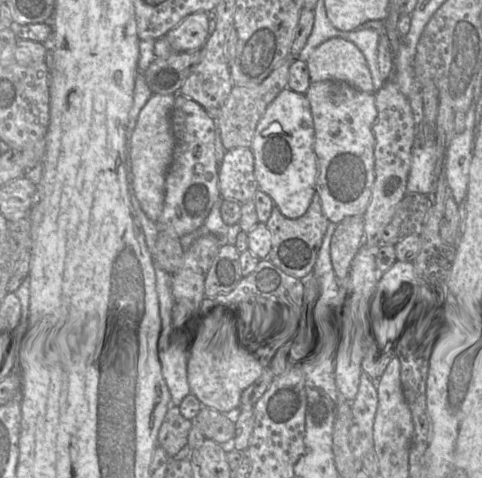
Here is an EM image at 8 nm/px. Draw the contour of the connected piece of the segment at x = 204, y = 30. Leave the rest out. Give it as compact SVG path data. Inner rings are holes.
M212 12L190 14L167 33L166 39L177 53L194 51L203 47L208 38L208 13Z

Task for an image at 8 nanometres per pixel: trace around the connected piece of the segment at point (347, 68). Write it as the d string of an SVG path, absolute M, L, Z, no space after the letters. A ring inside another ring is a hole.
M330 38L313 50L306 63L311 82L340 81L358 90L375 93L365 56L348 40Z

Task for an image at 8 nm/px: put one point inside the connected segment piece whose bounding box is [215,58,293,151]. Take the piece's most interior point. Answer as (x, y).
(237, 122)

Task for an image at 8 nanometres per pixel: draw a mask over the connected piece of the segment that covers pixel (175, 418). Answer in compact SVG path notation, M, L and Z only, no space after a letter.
M170 402L165 418L158 433L158 444L172 459L188 443L192 420L186 419L180 412L181 402Z

